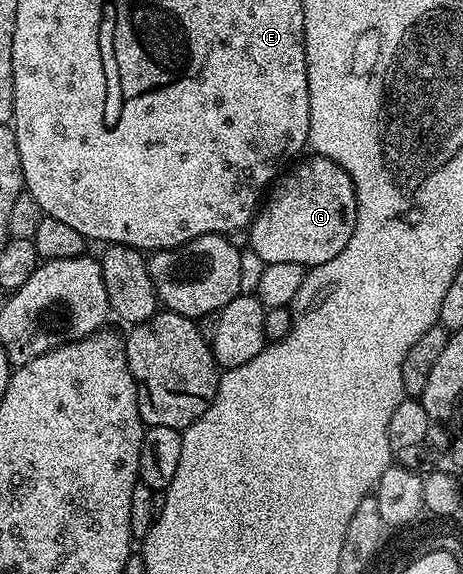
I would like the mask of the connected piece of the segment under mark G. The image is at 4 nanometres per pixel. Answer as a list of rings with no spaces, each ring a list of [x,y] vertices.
[[[302,157],[292,169],[280,175],[247,227],[249,246],[261,264],[294,262],[306,268],[318,266],[339,256],[347,248],[351,232],[355,232],[357,190],[351,176],[329,158],[308,157]]]

